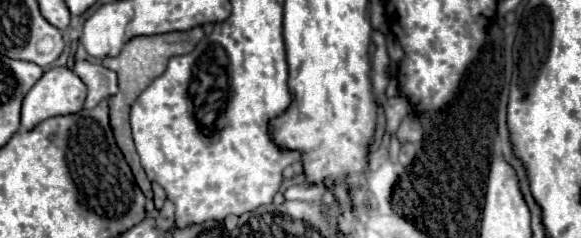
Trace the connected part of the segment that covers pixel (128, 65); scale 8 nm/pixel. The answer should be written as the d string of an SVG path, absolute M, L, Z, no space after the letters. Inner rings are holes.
M195 26L191 30L185 30L185 32L165 32L165 34L153 34L153 36L137 36L133 40L129 40L125 44L125 48L121 50L119 56L115 58L109 58L109 60L103 60L103 66L117 72L117 78L119 78L119 92L117 96L109 98L109 118L111 118L111 128L113 128L113 136L115 136L115 142L119 146L119 150L123 152L127 164L131 166L133 170L133 176L135 176L135 182L137 186L141 188L141 192L145 194L147 202L149 202L149 208L151 208L151 198L153 198L153 192L151 192L151 182L149 178L145 176L139 160L137 160L137 152L133 148L133 138L131 138L131 132L129 132L129 108L133 104L133 100L137 100L137 96L157 78L161 76L161 72L165 72L167 68L167 60L171 56L181 56L181 54L189 54L195 44L203 38L203 28L201 26ZM183 36L189 36L187 42L183 42Z

